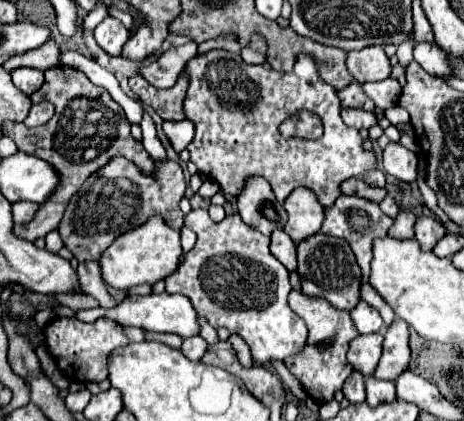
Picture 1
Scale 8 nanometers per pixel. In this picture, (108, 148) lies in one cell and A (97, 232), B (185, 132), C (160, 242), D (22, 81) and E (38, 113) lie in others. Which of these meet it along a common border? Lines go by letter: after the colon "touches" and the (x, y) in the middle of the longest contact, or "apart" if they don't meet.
A: touches (99, 169)
B: apart
C: apart
D: touches (41, 84)
E: touches (46, 121)

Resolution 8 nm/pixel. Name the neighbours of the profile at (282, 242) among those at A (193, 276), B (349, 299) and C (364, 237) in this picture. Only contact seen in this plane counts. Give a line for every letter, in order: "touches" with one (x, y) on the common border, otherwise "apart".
A: touches (276, 257)
B: touches (297, 258)
C: apart

